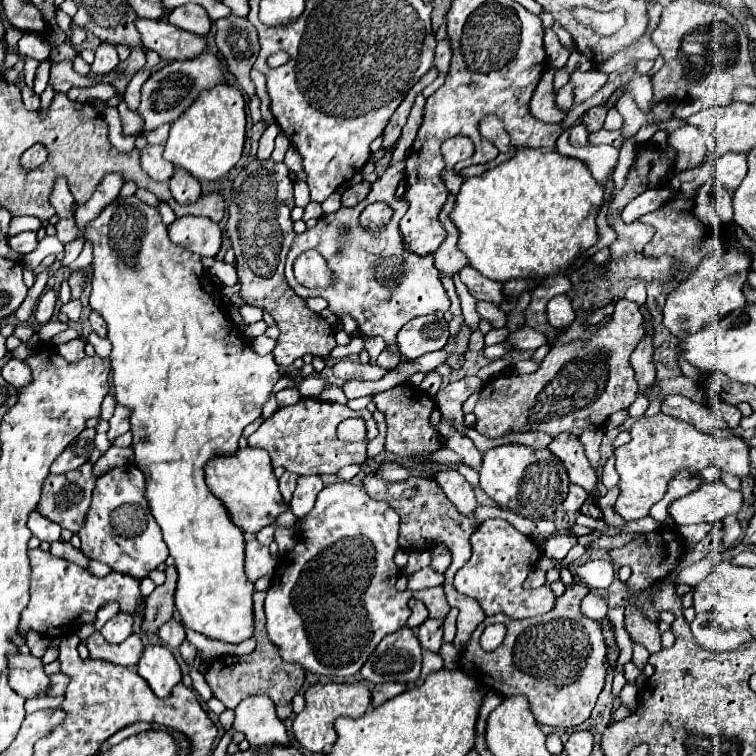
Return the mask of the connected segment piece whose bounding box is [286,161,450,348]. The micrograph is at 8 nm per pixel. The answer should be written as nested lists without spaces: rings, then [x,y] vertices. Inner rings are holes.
[[[405,161],[391,165],[384,172],[384,176],[372,184],[372,190],[366,200],[352,208],[342,206],[336,214],[324,214],[314,228],[308,228],[304,234],[298,234],[286,258],[286,280],[298,296],[326,298],[336,316],[350,314],[358,322],[358,330],[366,338],[382,336],[388,342],[388,348],[396,348],[396,332],[408,320],[412,320],[412,316],[446,312],[450,308],[450,298],[440,282],[440,272],[434,266],[434,256],[416,256],[402,248],[398,222],[406,214],[408,202],[396,196],[396,188],[405,176]],[[372,202],[386,202],[394,212],[386,228],[382,228],[380,232],[370,232],[360,226],[360,214],[366,204]],[[340,226],[348,228],[344,236],[340,234]],[[306,250],[318,250],[324,256],[328,270],[334,276],[332,286],[316,290],[298,286],[298,282],[294,280],[292,264]]]

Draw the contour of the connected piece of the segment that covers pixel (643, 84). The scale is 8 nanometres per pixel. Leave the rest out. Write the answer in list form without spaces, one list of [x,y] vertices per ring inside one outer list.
[[[634,74],[634,78],[630,80],[628,84],[630,92],[634,94],[634,100],[638,104],[638,108],[642,108],[642,112],[650,112],[652,110],[652,82],[650,82],[650,76],[638,76]]]

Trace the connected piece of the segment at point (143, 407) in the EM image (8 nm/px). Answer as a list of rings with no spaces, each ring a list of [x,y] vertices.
[[[116,196],[116,200],[110,202],[108,206],[104,206],[102,212],[86,226],[84,240],[88,240],[92,244],[92,250],[94,250],[94,258],[92,258],[94,272],[92,272],[92,280],[90,280],[90,286],[92,286],[90,306],[92,306],[92,310],[100,312],[108,324],[108,340],[112,342],[110,360],[112,360],[112,376],[114,376],[114,394],[116,394],[118,404],[132,408],[130,422],[132,422],[132,434],[134,434],[136,464],[146,476],[146,498],[150,502],[150,510],[152,510],[158,526],[162,528],[162,536],[164,536],[164,542],[170,550],[170,556],[176,560],[176,570],[178,570],[176,608],[182,616],[182,624],[184,624],[184,628],[190,628],[198,634],[204,634],[206,638],[222,640],[228,644],[240,644],[240,642],[254,636],[254,612],[252,612],[254,582],[250,582],[244,574],[244,534],[238,526],[232,524],[222,502],[208,490],[208,486],[204,482],[202,466],[214,454],[234,454],[238,450],[238,440],[242,436],[242,430],[260,416],[264,402],[268,400],[274,384],[284,376],[284,372],[274,362],[272,354],[258,356],[252,350],[252,346],[244,340],[244,336],[236,328],[232,328],[234,324],[228,320],[228,316],[224,314],[224,308],[222,308],[222,294],[216,288],[216,284],[212,282],[212,278],[204,272],[200,256],[178,246],[178,244],[174,244],[168,238],[168,228],[162,224],[160,212],[156,208],[144,204],[136,196],[130,196],[130,198]]]

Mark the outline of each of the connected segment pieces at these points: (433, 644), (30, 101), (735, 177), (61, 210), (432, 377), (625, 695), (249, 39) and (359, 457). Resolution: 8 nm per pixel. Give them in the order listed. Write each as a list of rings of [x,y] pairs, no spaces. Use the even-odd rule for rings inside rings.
[[[426,620],[418,628],[418,640],[424,650],[438,652],[442,646],[442,620]]]
[[[30,86],[22,88],[22,98],[24,98],[24,106],[28,110],[38,110],[40,108],[40,96]]]
[[[728,152],[724,156],[720,156],[718,160],[718,180],[720,184],[734,192],[740,182],[746,176],[746,154],[736,154],[736,152]]]
[[[56,178],[52,194],[50,194],[50,204],[54,206],[58,218],[70,218],[70,216],[74,216],[76,204],[74,204],[74,198],[72,198],[64,178]]]
[[[430,372],[430,374],[424,378],[424,382],[420,384],[420,388],[422,388],[424,392],[428,392],[430,396],[436,396],[436,392],[440,390],[440,384],[442,384],[442,378],[440,378],[436,372]]]
[[[626,682],[626,686],[622,688],[620,700],[624,706],[628,706],[630,710],[636,710],[640,706],[640,694],[638,694],[638,686],[634,682]]]
[[[236,14],[220,18],[214,24],[218,30],[216,46],[226,60],[228,72],[236,78],[238,86],[248,96],[252,96],[254,84],[250,80],[250,68],[256,62],[260,52],[256,28],[248,22],[248,18],[240,18]]]
[[[302,398],[298,404],[284,406],[278,412],[274,412],[274,416],[264,420],[262,426],[252,436],[248,436],[248,446],[268,450],[274,468],[284,466],[288,472],[294,472],[298,476],[306,476],[306,474],[322,476],[322,474],[336,474],[340,468],[344,468],[348,464],[366,464],[368,462],[366,446],[376,436],[378,436],[378,428],[372,418],[372,412],[368,412],[368,408],[354,412],[342,404]],[[346,418],[362,418],[366,422],[364,442],[338,440],[336,428]]]

